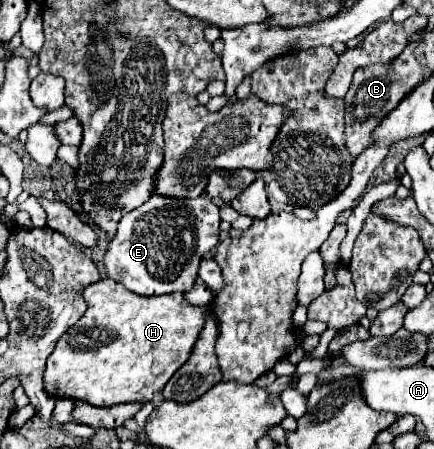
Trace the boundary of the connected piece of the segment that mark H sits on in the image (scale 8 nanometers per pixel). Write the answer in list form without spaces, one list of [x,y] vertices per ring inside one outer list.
[[[103,278],[89,284],[83,290],[83,298],[87,304],[85,314],[61,336],[45,366],[43,384],[51,398],[73,398],[89,402],[91,406],[115,406],[121,402],[151,400],[155,392],[165,388],[175,370],[183,366],[203,326],[205,308],[191,306],[179,292],[163,296],[139,296],[127,290],[123,284]]]

